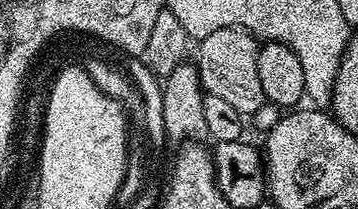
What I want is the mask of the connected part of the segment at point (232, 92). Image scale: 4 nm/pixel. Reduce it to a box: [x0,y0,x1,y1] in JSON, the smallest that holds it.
[198,26,266,116]

